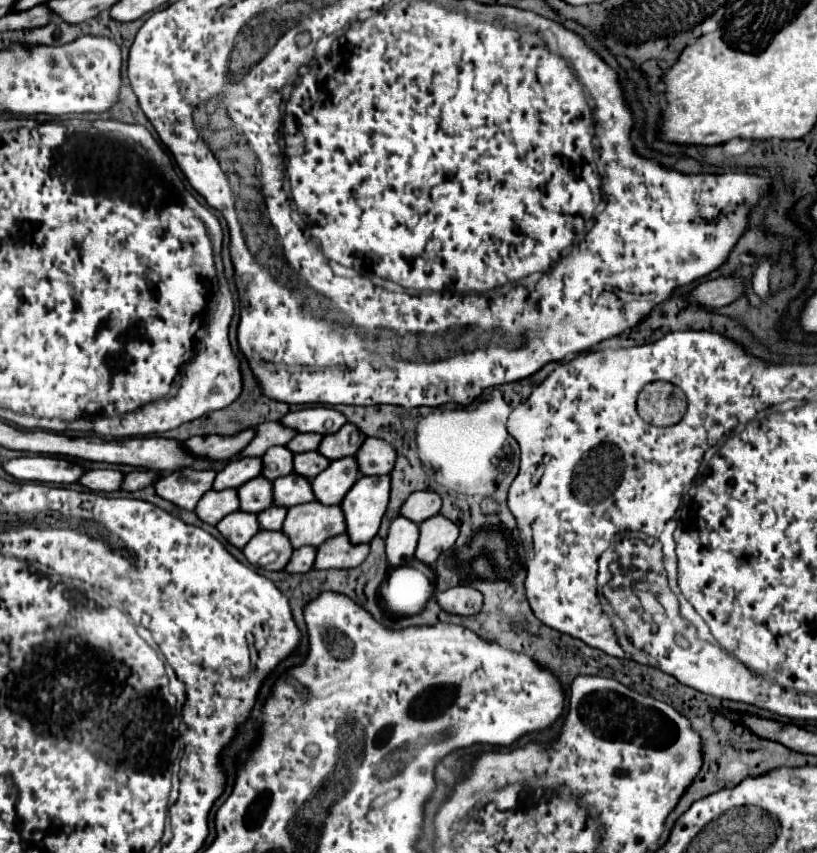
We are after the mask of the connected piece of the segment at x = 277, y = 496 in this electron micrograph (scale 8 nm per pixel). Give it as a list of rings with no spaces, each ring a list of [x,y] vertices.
[[[287,474],[285,478],[277,478],[273,482],[273,502],[285,508],[311,502],[313,498],[313,488],[309,478],[301,478],[301,474]]]

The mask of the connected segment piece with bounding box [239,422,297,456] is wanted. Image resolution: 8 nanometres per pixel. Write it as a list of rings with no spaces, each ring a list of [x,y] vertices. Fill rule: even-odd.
[[[263,422],[255,428],[255,438],[239,456],[263,456],[271,446],[285,446],[297,432],[281,422]]]

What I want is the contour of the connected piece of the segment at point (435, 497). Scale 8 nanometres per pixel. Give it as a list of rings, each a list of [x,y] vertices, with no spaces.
[[[433,490],[413,492],[413,494],[405,500],[405,504],[401,506],[401,516],[409,518],[409,520],[413,520],[413,522],[417,522],[417,524],[421,524],[423,520],[427,520],[427,518],[439,514],[441,504],[443,504],[441,496],[439,496],[437,492],[433,492]]]

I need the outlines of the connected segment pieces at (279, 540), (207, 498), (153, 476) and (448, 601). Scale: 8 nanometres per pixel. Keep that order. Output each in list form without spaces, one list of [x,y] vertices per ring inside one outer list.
[[[259,530],[243,548],[245,558],[251,564],[257,564],[261,556],[265,556],[267,552],[279,552],[279,558],[267,566],[267,570],[283,570],[293,554],[293,546],[289,542],[289,538],[285,538],[285,534],[279,530]]]
[[[235,488],[227,490],[209,490],[205,496],[199,500],[195,512],[197,516],[207,522],[207,524],[219,524],[227,514],[239,510],[239,498]]]
[[[135,470],[135,472],[131,472],[131,474],[127,474],[127,478],[125,478],[125,486],[123,486],[123,490],[127,490],[127,492],[135,492],[135,490],[143,490],[143,488],[147,488],[149,484],[155,484],[159,480],[159,474],[157,472],[151,472],[151,470],[147,470],[147,472],[141,472],[141,470]]]
[[[469,586],[449,588],[441,594],[437,594],[437,602],[443,610],[455,612],[455,614],[461,614],[461,616],[477,614],[477,612],[481,612],[481,606],[483,606],[481,592],[473,590]]]

